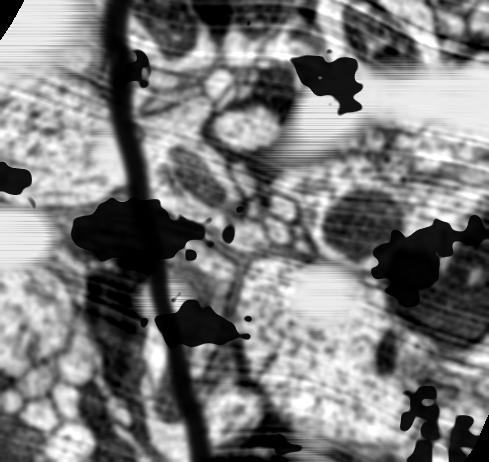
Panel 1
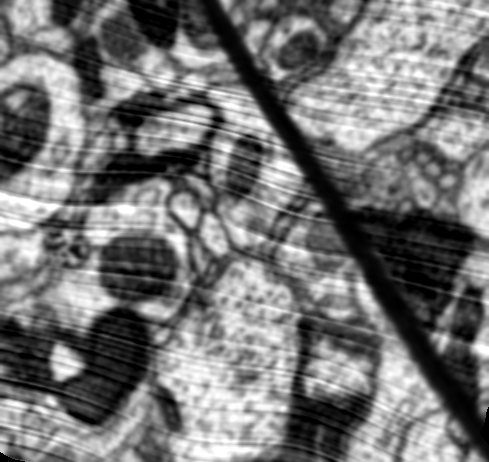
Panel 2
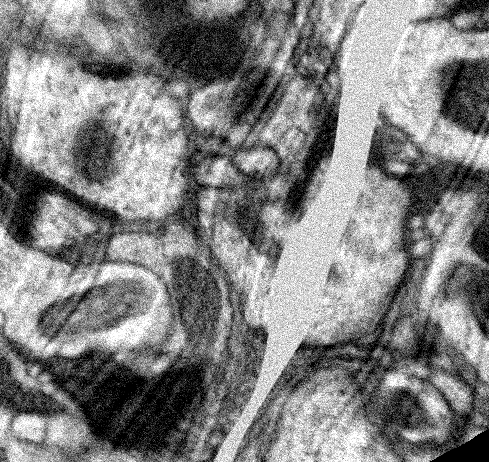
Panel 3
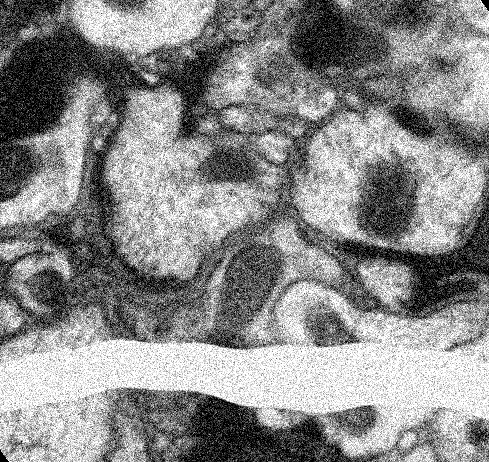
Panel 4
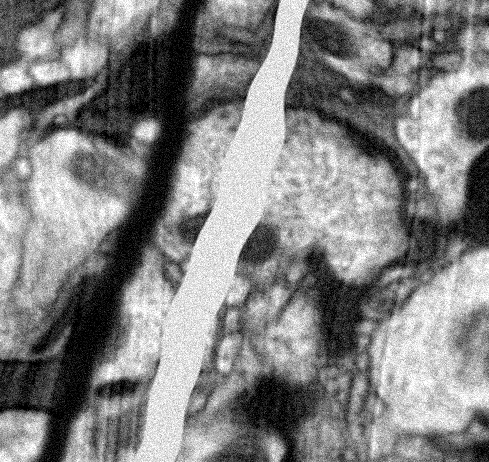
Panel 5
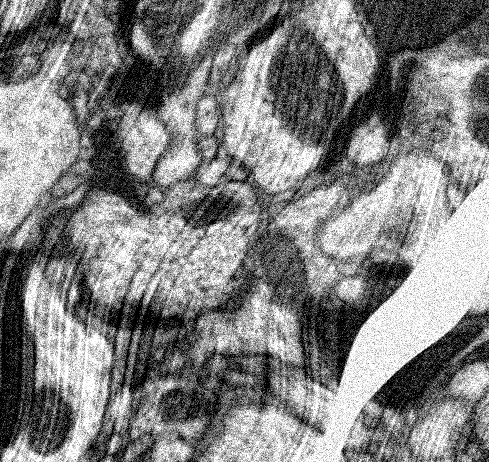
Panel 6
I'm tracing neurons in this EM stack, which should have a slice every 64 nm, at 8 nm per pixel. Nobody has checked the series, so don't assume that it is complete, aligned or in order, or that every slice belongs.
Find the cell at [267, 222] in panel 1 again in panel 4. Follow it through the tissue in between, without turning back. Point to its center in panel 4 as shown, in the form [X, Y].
[271, 146]

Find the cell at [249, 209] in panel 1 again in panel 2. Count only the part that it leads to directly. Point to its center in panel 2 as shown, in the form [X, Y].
[202, 186]

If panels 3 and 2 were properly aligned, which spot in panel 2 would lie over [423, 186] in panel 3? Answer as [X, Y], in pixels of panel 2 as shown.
[129, 111]

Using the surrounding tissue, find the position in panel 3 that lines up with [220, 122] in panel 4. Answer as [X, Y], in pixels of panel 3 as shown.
[268, 172]

